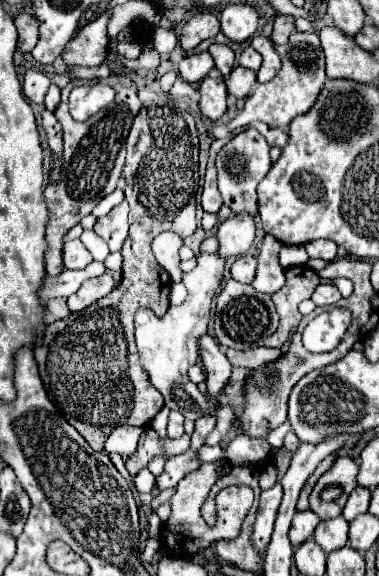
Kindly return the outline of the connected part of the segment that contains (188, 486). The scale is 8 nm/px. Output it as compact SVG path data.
M215 462L203 464L199 470L185 476L171 498L171 518L165 522L165 530L193 540L199 550L211 546L213 542L211 528L201 516L201 506L215 480Z

